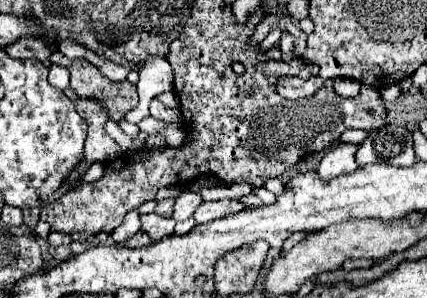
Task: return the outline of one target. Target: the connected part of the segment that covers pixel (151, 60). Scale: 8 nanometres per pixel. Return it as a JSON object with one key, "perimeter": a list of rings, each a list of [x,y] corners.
{"perimeter":[[[147,57],[145,65],[139,69],[139,105],[125,115],[125,121],[139,123],[143,117],[149,115],[149,101],[159,93],[173,89],[173,69],[167,59],[161,57]]]}

